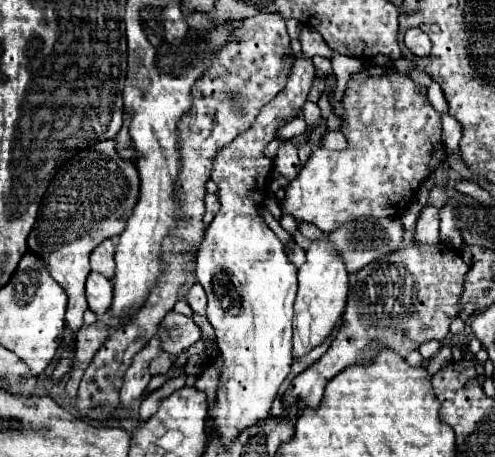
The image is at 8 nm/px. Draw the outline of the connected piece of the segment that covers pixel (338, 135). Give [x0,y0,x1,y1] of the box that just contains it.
[324,132,346,150]

